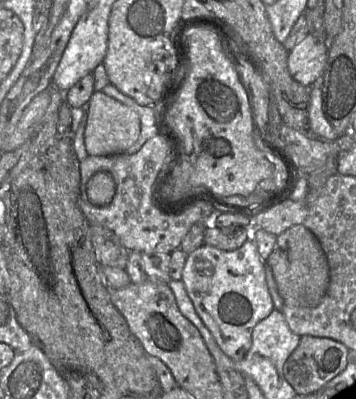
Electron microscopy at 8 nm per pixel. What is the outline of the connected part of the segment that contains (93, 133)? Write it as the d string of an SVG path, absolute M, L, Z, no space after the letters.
M101 91L92 94L84 129L84 144L88 155L123 154L138 140L139 135L140 117L135 111Z

